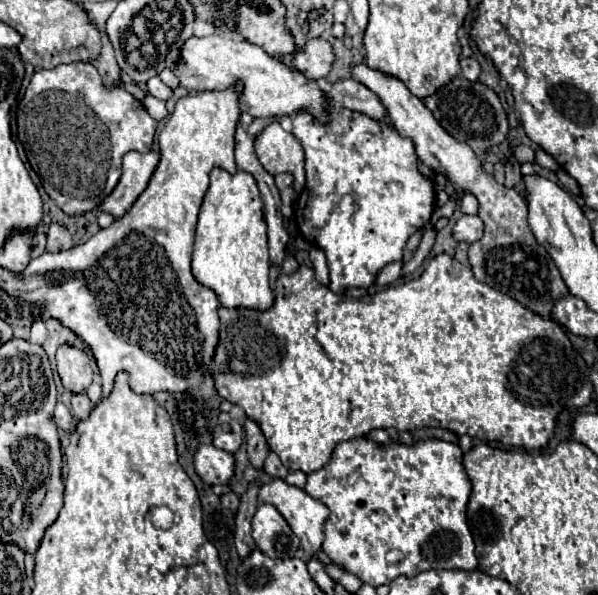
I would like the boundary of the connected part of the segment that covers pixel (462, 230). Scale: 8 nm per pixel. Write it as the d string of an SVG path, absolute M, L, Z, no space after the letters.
M466 215L454 225L454 239L458 239L458 241L474 243L476 239L480 239L480 235L484 235L484 223L480 217Z

